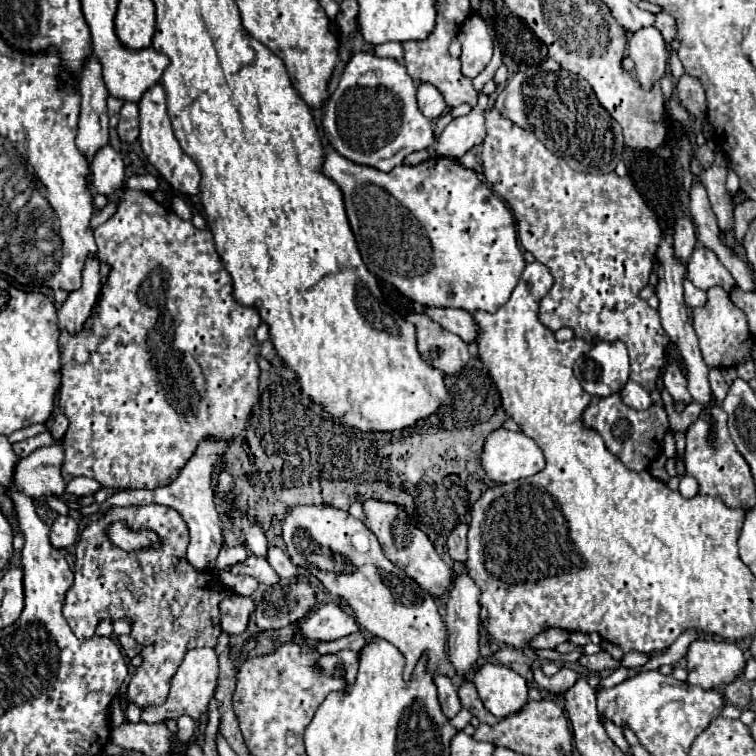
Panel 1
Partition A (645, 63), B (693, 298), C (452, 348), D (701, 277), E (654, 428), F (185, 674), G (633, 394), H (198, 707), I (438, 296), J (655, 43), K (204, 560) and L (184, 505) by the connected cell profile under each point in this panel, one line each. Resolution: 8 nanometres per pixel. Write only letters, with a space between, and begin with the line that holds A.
A J
B
C
D
E
F H
G
I
K L

